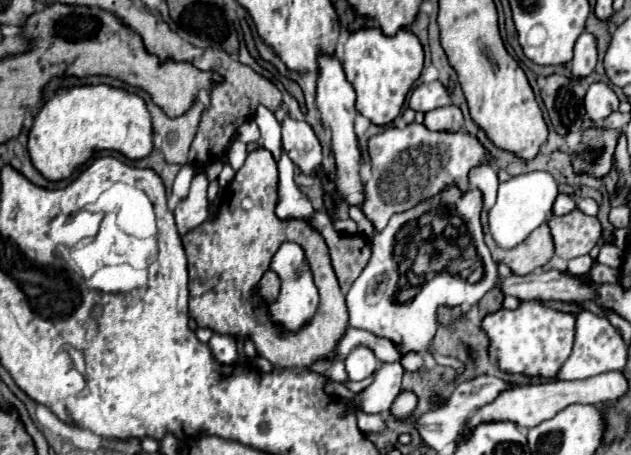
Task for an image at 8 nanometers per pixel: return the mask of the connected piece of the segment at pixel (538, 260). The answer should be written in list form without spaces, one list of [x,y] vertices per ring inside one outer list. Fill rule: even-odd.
[[[486,209],[482,211],[480,219],[482,219],[482,229],[484,229],[484,241],[486,241],[488,249],[492,251],[492,259],[506,263],[514,273],[518,273],[518,275],[532,273],[540,267],[544,267],[552,259],[554,243],[552,243],[548,225],[540,225],[536,231],[532,231],[532,235],[528,235],[528,239],[524,243],[520,243],[520,247],[512,247],[508,251],[504,251],[502,247],[496,247],[492,235],[488,233]]]

